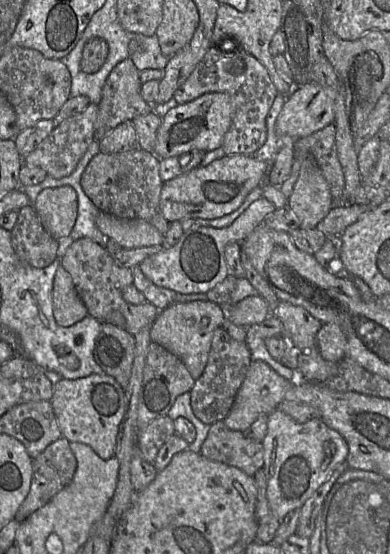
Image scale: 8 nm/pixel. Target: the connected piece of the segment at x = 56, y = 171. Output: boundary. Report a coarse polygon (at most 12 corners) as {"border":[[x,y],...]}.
{"border":[[98,104],[63,120],[23,164],[69,176],[94,140]]}

